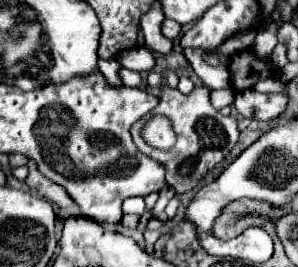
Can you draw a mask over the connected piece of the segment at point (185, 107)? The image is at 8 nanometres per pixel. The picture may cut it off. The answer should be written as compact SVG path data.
M163 83L161 93L159 93L159 103L153 111L163 113L173 121L173 129L179 137L177 145L171 151L157 151L157 149L149 147L141 139L141 127L147 123L147 119L149 119L147 115L141 119L141 123L133 123L133 127L131 127L133 143L143 155L157 159L165 167L165 181L177 193L191 191L207 175L207 171L211 171L217 163L221 163L225 159L225 155L235 147L235 143L239 139L237 119L231 115L223 117L223 115L219 115L217 109L211 107L209 89L205 85L197 85L189 95L183 95L181 91L171 89L167 83Z

